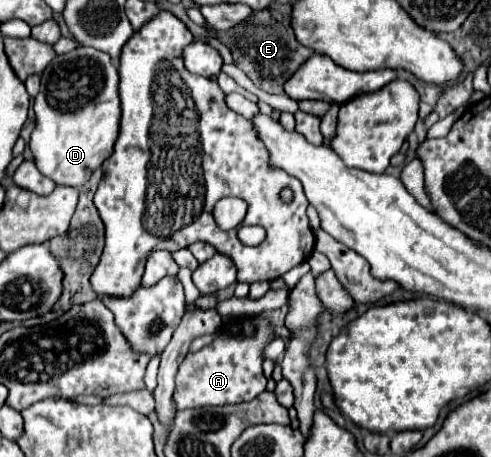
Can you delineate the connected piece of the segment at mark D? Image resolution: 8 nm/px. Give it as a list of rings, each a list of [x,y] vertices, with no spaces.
[[[89,46],[59,54],[41,74],[41,90],[33,110],[37,122],[29,146],[39,172],[61,186],[81,188],[93,170],[111,156],[119,136],[119,74],[111,56]]]

